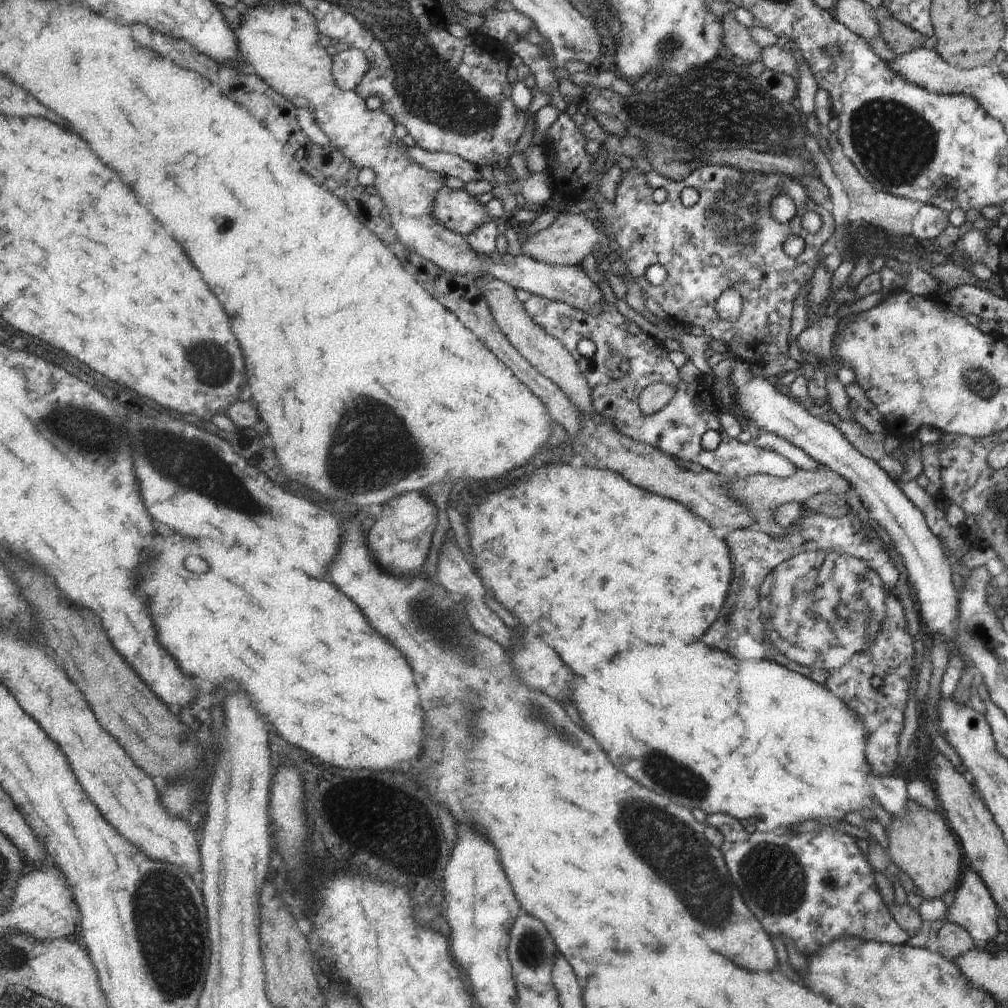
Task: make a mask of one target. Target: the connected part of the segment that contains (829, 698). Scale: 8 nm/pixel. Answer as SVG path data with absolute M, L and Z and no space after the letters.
M693 642L689 646L683 648L683 652L671 652L663 646L647 646L647 648L637 648L633 646L633 650L629 648L627 654L619 654L617 656L617 664L615 660L609 662L607 666L603 666L601 676L599 672L591 672L585 676L577 676L577 688L575 688L575 702L577 702L577 712L581 716L581 720L585 720L583 724L587 726L589 734L593 734L593 738L597 738L597 742L601 742L601 746L605 746L605 754L609 754L609 758L613 758L613 762L617 762L617 766L621 766L621 770L625 770L625 774L629 774L629 778L637 778L639 784L643 784L645 788L653 790L659 796L667 796L671 802L675 802L677 806L685 806L687 810L691 808L699 808L703 812L707 812L709 816L719 814L723 810L723 814L733 816L737 820L747 820L747 818L759 818L767 822L767 828L779 828L779 826L791 826L809 820L819 820L819 818L843 818L849 812L863 812L863 810L871 810L875 796L873 790L869 786L869 762L865 758L865 750L869 746L867 740L867 726L865 720L851 708L845 706L845 702L837 696L833 696L833 692L817 682L813 682L811 678L805 678L797 672L791 672L789 668L777 664L777 662L767 662L767 660L735 660L731 658L727 652L719 652L713 648L703 646L701 642Z

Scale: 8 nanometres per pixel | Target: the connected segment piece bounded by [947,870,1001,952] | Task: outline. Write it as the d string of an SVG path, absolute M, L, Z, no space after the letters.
M967 870L961 874L961 884L955 892L953 906L947 908L947 922L959 924L967 930L967 934L973 938L973 942L983 948L997 952L999 948L991 942L995 942L999 934L999 906L991 898L987 886L977 880L977 874Z

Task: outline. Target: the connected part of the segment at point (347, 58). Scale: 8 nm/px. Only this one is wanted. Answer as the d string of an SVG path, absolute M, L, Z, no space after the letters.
M349 48L333 56L335 80L347 92L357 90L361 82L365 82L365 76L369 74L369 70L371 70L371 62L363 50Z

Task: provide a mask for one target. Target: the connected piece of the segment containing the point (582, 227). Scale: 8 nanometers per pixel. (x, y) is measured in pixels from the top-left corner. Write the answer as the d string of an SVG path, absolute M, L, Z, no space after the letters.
M561 214L559 218L555 218L555 222L547 230L533 236L533 240L523 244L521 248L525 256L531 256L551 266L581 266L585 256L589 252L597 252L601 242L603 242L603 236L601 236L599 222L587 220L585 214Z

